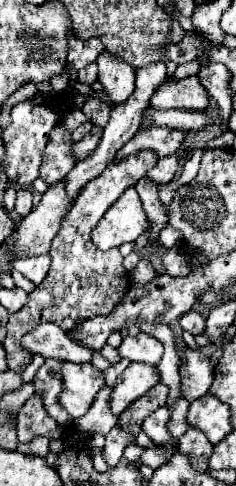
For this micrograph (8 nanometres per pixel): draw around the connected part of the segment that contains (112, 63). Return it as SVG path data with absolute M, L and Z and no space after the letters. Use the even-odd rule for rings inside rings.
M102 51L98 57L98 79L104 85L104 91L114 103L124 103L134 91L134 69L120 57L110 51Z

